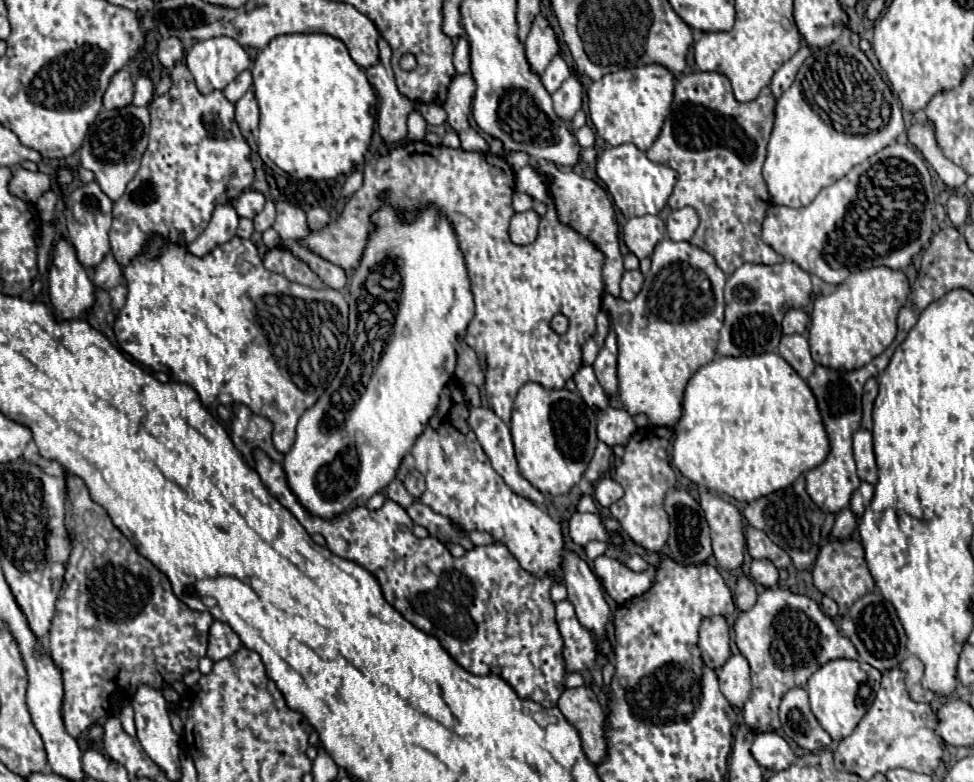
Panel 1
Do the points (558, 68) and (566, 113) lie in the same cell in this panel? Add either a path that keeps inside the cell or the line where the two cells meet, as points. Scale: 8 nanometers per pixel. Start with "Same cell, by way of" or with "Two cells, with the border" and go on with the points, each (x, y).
Two cells, with the border (551, 95), (554, 94), (554, 92), (556, 92), (556, 90), (558, 90), (558, 88), (560, 88), (560, 86), (562, 86), (562, 84), (573, 73)

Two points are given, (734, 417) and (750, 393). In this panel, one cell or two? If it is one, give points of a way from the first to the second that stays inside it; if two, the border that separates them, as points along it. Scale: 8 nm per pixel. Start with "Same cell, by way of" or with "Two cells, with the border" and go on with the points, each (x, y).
Same cell, by way of (734, 411)

